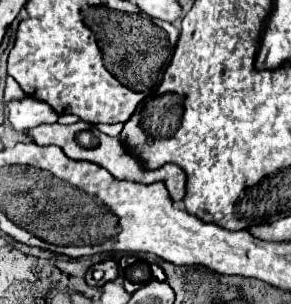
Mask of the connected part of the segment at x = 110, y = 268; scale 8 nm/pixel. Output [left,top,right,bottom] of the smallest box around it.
[92,258,118,286]

